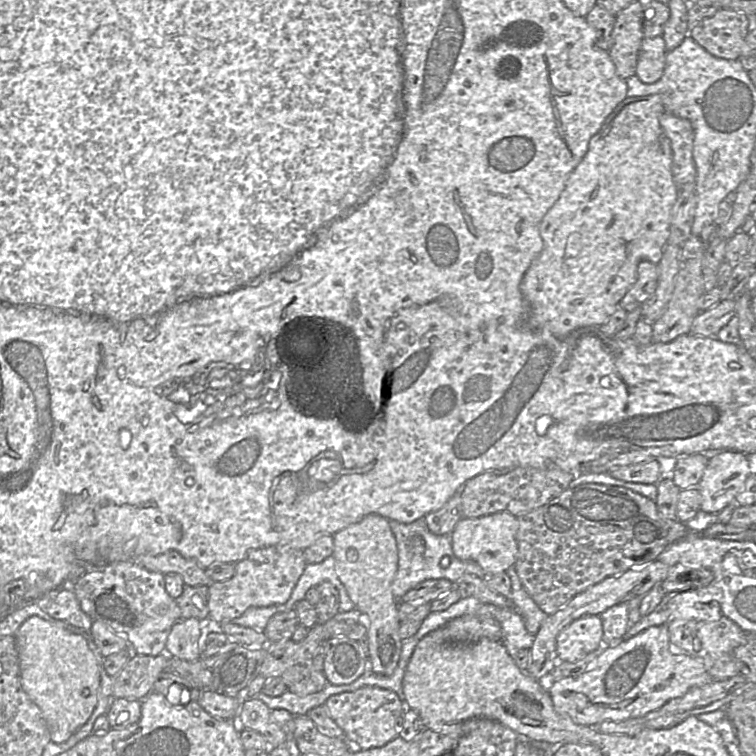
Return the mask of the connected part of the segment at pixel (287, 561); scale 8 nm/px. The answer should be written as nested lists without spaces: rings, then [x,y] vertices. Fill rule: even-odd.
[[[272,545],[250,551],[236,563],[233,577],[209,587],[209,617],[219,623],[233,621],[251,607],[284,604],[291,597],[306,564],[304,551],[299,548]]]

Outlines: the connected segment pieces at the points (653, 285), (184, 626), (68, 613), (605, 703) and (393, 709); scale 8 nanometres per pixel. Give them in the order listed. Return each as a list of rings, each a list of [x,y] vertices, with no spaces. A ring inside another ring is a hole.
[[[641,261],[637,267],[637,279],[628,290],[619,306],[631,312],[641,307],[655,292],[658,285],[658,266],[648,261]]]
[[[187,618],[177,621],[167,638],[166,653],[169,657],[176,657],[186,661],[199,660],[201,633],[199,619]]]
[[[70,586],[58,589],[41,598],[41,603],[50,616],[91,632],[92,619],[80,607],[74,590]]]
[[[667,624],[649,627],[615,645],[603,646],[597,659],[582,674],[550,681],[546,686],[554,708],[580,725],[597,729],[597,725],[604,720],[622,721],[642,717],[673,698],[683,696],[692,687],[714,681],[701,659],[679,652],[671,645]]]
[[[373,686],[333,695],[327,699],[325,705],[330,717],[343,730],[348,744],[359,750],[383,747],[398,737],[406,709],[394,691]]]

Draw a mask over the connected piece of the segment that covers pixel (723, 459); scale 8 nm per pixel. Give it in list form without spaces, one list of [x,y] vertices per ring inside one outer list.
[[[724,451],[708,459],[697,489],[700,493],[700,509],[717,514],[734,503],[743,490],[754,465],[747,455]]]

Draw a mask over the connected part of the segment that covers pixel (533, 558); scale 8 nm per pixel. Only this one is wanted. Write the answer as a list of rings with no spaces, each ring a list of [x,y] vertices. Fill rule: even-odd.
[[[596,483],[567,488],[545,505],[517,519],[518,549],[514,568],[525,591],[547,615],[554,614],[577,594],[605,578],[655,561],[666,547],[689,532],[679,520],[663,517],[655,501],[622,486]]]

